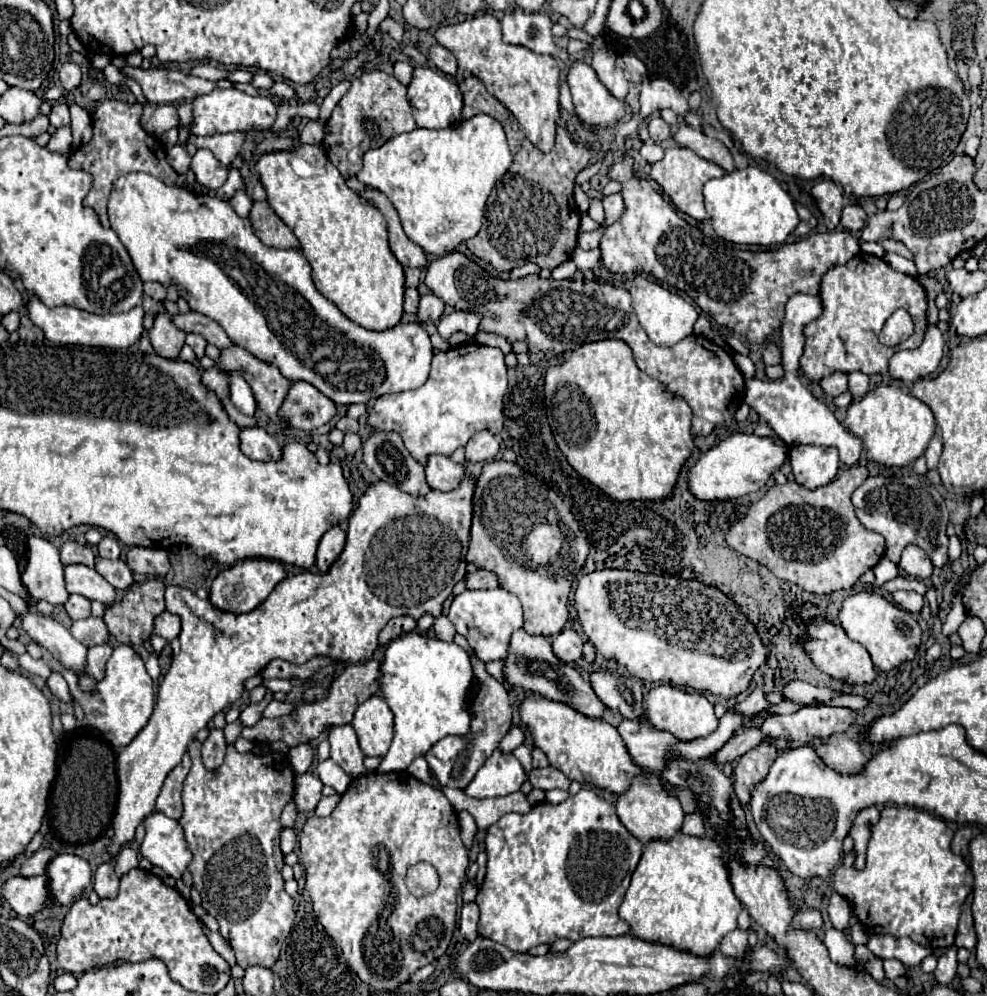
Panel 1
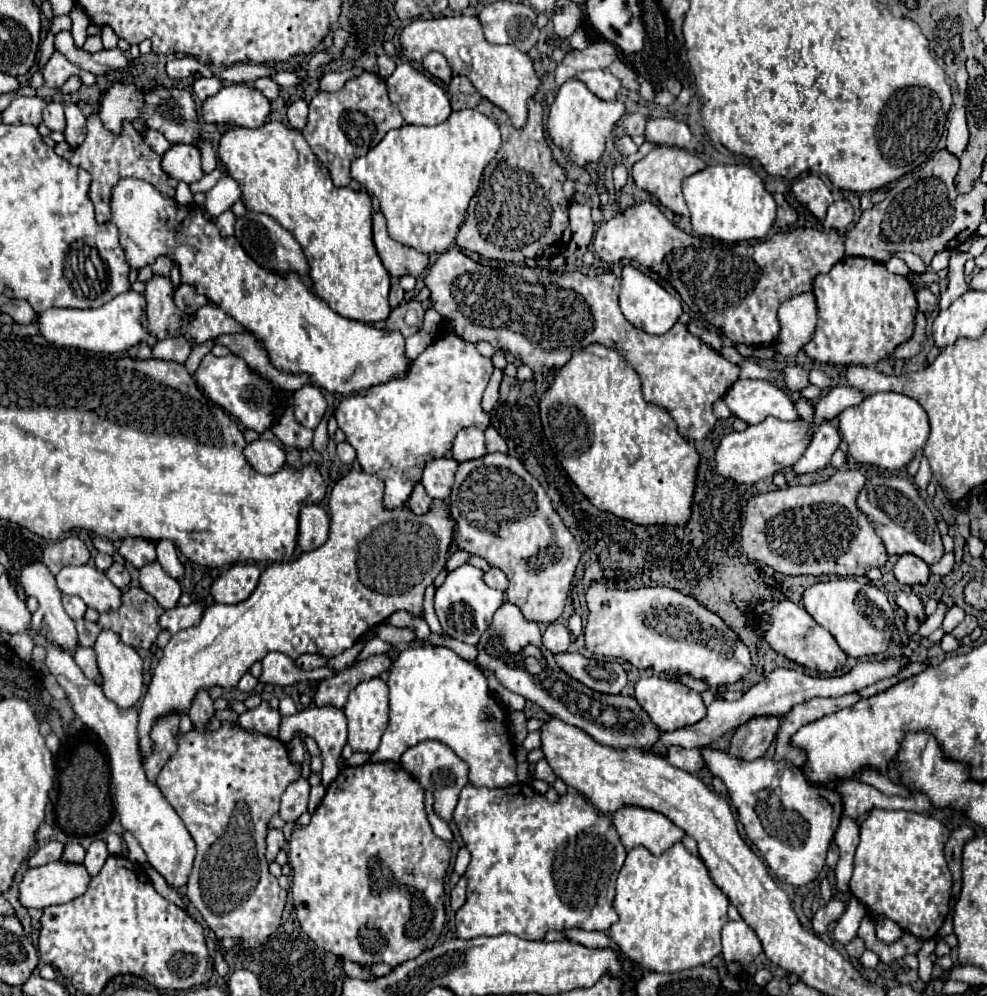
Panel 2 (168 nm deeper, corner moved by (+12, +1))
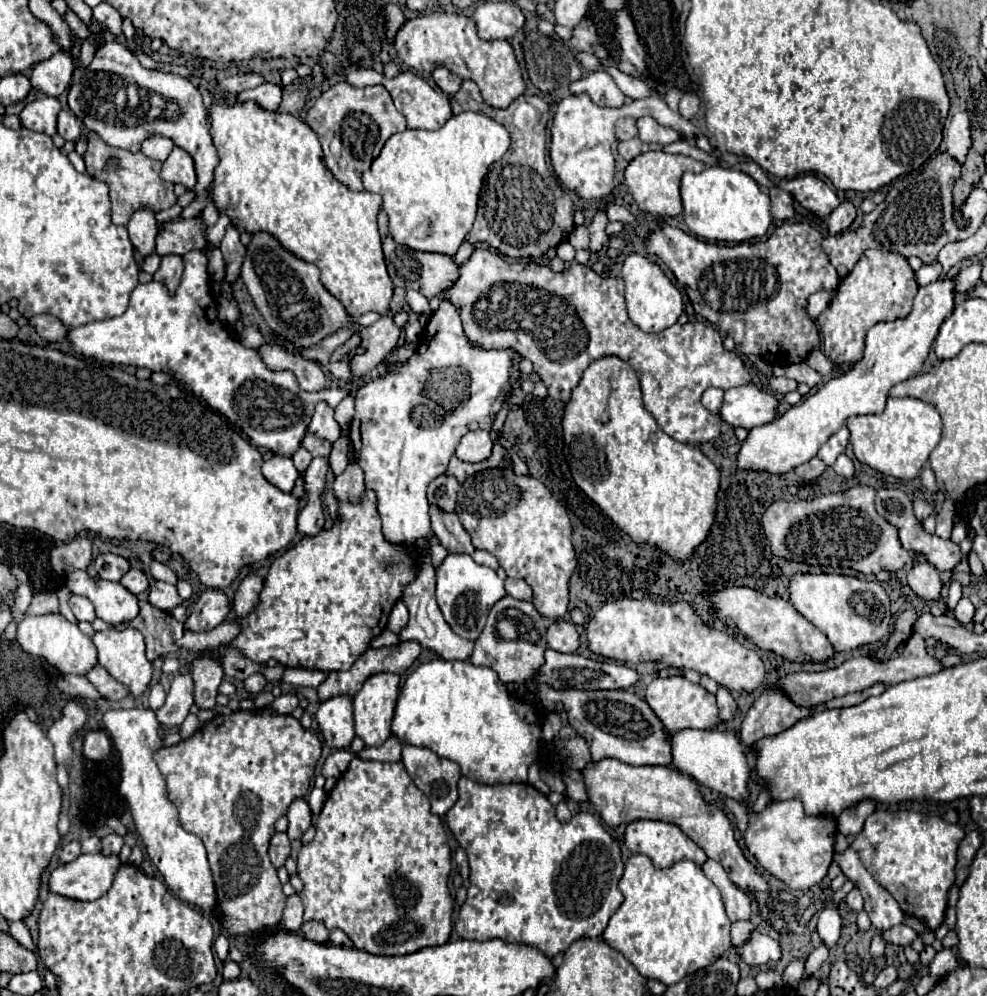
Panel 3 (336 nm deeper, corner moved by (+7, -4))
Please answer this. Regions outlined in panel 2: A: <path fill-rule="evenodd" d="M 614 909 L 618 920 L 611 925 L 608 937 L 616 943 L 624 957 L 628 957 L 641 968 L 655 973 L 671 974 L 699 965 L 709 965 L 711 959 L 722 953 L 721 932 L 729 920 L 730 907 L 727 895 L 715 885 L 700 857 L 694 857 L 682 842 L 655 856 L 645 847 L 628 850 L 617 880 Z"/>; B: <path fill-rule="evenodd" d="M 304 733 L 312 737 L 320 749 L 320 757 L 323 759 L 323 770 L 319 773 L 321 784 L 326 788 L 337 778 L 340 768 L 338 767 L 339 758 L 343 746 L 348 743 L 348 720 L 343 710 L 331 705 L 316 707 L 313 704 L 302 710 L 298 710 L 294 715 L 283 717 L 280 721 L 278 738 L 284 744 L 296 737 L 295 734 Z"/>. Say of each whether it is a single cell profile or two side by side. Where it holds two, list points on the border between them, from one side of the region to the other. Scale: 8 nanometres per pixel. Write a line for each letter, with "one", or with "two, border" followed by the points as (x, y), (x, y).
A: one
B: one

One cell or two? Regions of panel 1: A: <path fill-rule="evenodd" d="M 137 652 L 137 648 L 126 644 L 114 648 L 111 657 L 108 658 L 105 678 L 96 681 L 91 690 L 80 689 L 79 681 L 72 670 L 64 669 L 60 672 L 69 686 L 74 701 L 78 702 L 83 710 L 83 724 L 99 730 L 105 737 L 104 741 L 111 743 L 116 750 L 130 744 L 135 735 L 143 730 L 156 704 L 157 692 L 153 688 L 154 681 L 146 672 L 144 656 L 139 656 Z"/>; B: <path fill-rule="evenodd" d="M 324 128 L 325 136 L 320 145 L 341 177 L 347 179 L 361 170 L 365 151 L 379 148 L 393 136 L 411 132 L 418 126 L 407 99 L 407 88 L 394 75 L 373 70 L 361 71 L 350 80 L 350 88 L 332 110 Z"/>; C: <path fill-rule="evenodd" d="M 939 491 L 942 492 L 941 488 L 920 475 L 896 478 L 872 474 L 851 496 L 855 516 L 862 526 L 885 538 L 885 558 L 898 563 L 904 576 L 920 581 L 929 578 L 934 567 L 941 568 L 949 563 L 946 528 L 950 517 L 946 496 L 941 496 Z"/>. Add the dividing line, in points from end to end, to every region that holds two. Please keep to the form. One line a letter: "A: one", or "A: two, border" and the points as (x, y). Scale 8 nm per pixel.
A: one
B: one
C: two, border (898, 562), (901, 551), (909, 543), (914, 543), (927, 555), (933, 567)

